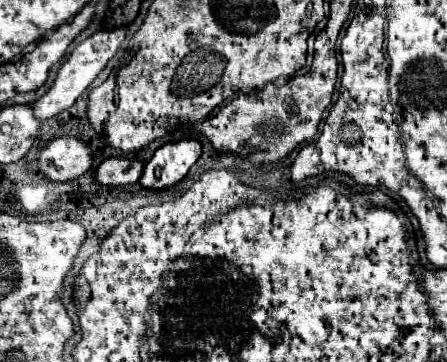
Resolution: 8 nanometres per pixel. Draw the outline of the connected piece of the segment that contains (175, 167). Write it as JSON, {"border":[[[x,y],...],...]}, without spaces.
{"border":[[[181,139],[165,143],[155,151],[145,165],[139,183],[149,189],[165,189],[179,183],[187,171],[201,157],[201,143],[197,139]]]}

